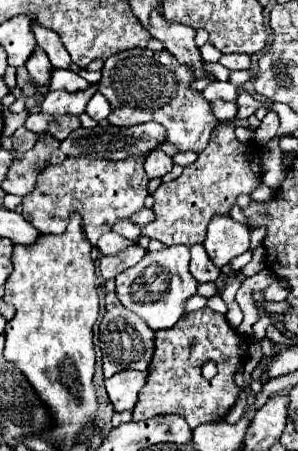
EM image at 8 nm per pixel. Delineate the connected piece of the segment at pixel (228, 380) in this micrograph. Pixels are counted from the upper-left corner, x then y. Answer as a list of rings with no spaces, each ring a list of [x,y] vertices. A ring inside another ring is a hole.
[[[200,308],[178,320],[172,328],[154,332],[154,356],[148,368],[148,380],[140,390],[140,398],[132,410],[134,420],[146,420],[160,414],[178,414],[194,430],[200,424],[220,422],[236,404],[242,388],[236,386],[234,376],[248,360],[248,346],[252,336],[238,334],[224,314]],[[206,362],[216,362],[218,374],[212,380],[202,376]]]

